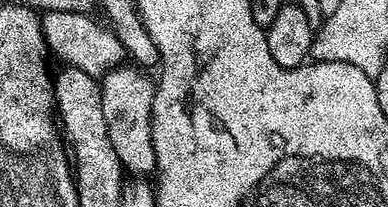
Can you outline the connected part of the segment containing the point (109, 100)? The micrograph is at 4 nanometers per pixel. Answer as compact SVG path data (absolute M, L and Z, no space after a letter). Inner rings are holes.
M134 65L115 67L101 76L102 108L108 125L108 137L120 157L123 168L135 176L149 176L155 170L152 117L154 116L155 84L145 70Z

